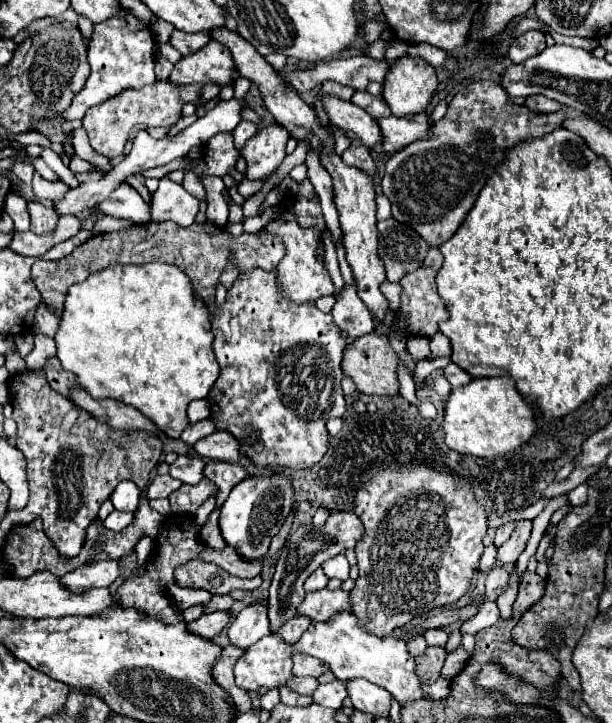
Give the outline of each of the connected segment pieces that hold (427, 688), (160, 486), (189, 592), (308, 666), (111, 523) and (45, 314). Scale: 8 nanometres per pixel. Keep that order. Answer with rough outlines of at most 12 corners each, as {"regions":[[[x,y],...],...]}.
{"regions":[[[439,677],[435,683],[421,683],[431,699],[449,695],[449,681]],[[157,475],[147,488],[149,500],[168,498],[181,481]],[[169,587],[173,603],[185,611],[191,605],[209,601],[203,589]],[[293,655],[293,675],[319,677],[329,667],[319,659]],[[113,511],[103,525],[123,531],[133,521],[133,513]],[[45,301],[35,311],[33,331],[53,337],[59,317]]]}

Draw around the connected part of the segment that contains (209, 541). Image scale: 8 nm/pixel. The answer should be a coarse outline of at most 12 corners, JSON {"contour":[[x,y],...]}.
{"contour":[[219,509],[209,515],[201,529],[203,545],[225,549],[219,533]]}

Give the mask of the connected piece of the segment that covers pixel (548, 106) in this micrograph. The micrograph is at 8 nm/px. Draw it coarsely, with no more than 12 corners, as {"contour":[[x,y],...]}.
{"contour":[[543,95],[527,97],[525,105],[535,113],[559,111],[563,105]]}

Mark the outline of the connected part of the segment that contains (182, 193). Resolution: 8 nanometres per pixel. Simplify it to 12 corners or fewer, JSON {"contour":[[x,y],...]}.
{"contour":[[161,177],[151,199],[151,221],[195,223],[199,199]]}

